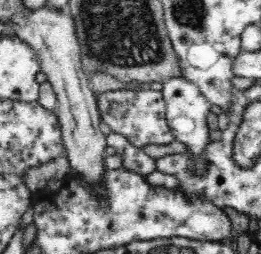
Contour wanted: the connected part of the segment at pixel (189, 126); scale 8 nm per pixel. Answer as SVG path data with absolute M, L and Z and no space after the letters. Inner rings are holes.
M170 78L168 84L164 84L164 100L166 100L166 120L168 126L178 142L186 146L186 154L190 158L190 176L206 176L208 174L208 158L206 158L206 148L212 142L210 140L210 128L206 124L206 116L210 114L210 102L202 94L202 90L194 84L180 78Z

